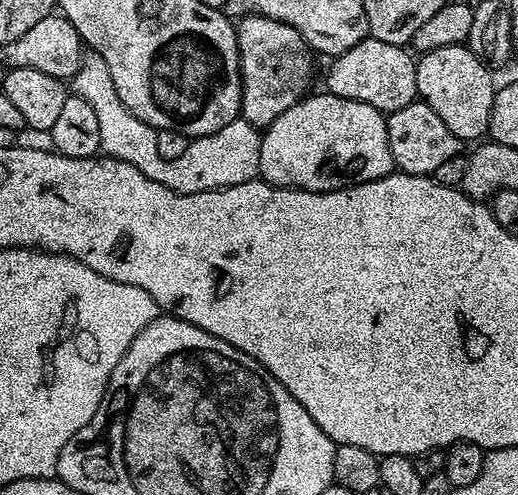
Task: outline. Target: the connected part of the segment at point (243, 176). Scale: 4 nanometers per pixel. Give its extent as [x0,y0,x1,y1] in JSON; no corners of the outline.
[73,53,261,194]

